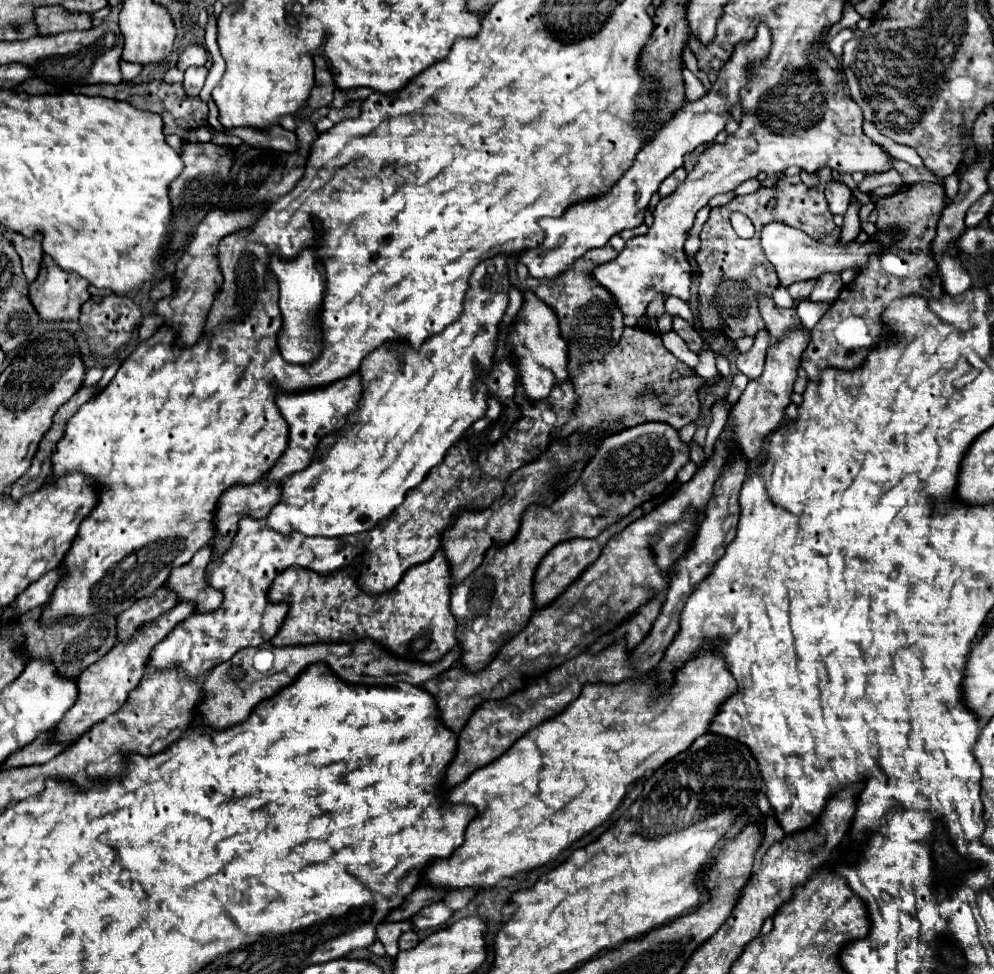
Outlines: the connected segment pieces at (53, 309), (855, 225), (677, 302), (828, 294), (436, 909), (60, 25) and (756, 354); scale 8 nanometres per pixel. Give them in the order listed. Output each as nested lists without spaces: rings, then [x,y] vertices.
[[[44,256],[40,276],[30,284],[28,298],[42,320],[76,320],[90,292],[86,280],[62,272],[50,256]]]
[[[854,202],[850,204],[848,212],[844,214],[844,226],[842,226],[842,234],[840,234],[840,240],[842,242],[848,242],[848,240],[854,240],[860,232],[860,222],[858,222],[858,210],[860,210],[860,204]]]
[[[666,296],[666,298],[664,298],[664,306],[666,306],[666,312],[668,312],[668,314],[680,316],[680,318],[684,318],[686,322],[694,324],[692,312],[690,312],[690,308],[688,308],[688,304],[686,304],[684,300],[680,300],[680,298],[676,298],[676,296]]]
[[[826,274],[826,276],[820,276],[816,288],[812,290],[810,294],[810,300],[812,302],[834,302],[838,298],[838,292],[842,288],[842,280],[838,274]]]
[[[434,902],[434,904],[422,908],[422,912],[418,912],[418,916],[412,918],[412,924],[414,924],[414,930],[428,930],[428,928],[446,924],[452,914],[454,912],[450,908],[446,908],[440,902]]]
[[[44,6],[34,10],[34,22],[38,26],[38,34],[56,36],[60,32],[70,32],[70,30],[88,30],[92,26],[92,16],[72,14],[62,6]]]
[[[766,330],[758,332],[754,338],[754,346],[750,352],[740,354],[736,360],[736,366],[742,374],[746,374],[750,380],[756,380],[764,372],[764,362],[766,362],[766,352],[770,346],[770,334]]]

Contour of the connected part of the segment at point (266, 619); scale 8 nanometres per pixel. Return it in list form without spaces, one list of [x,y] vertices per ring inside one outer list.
[[[242,518],[232,546],[220,558],[212,560],[206,568],[208,586],[224,594],[222,606],[212,614],[192,614],[190,618],[182,620],[160,644],[154,646],[148,666],[156,670],[174,668],[180,676],[200,678],[216,664],[230,660],[240,648],[258,648],[270,642],[276,636],[289,608],[288,605],[274,606],[266,600],[268,588],[280,572],[296,564],[326,576],[350,566],[350,562],[362,552],[364,545],[361,542],[350,544],[338,538],[310,538],[302,534],[284,538],[282,534],[272,532],[272,528],[264,526],[262,520]]]

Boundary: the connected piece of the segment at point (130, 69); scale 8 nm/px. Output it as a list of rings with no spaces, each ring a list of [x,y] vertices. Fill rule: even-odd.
[[[125,61],[120,62],[120,72],[123,77],[123,81],[132,82],[142,71],[143,66],[139,64],[132,64]]]

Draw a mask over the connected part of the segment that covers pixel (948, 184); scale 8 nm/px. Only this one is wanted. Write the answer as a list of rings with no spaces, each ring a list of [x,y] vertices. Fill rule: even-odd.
[[[954,172],[954,174],[944,179],[945,195],[950,199],[950,201],[952,201],[957,195],[959,184],[960,180],[958,178],[957,172]]]

